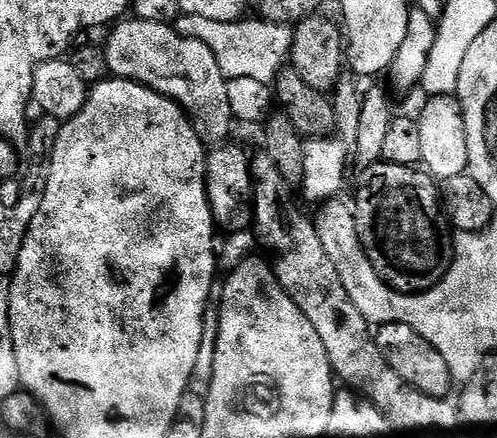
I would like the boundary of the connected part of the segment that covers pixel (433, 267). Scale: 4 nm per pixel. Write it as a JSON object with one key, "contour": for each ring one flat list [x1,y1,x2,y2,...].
{"contour":[[385,161,361,168,360,174,362,176,358,179,358,196,352,199,354,220,358,226,360,245,368,261,372,261,379,280,385,286,403,293,429,291,446,276,446,268,452,262,448,239,446,243,447,228,444,226,439,184,425,170,418,167,392,165]]}

